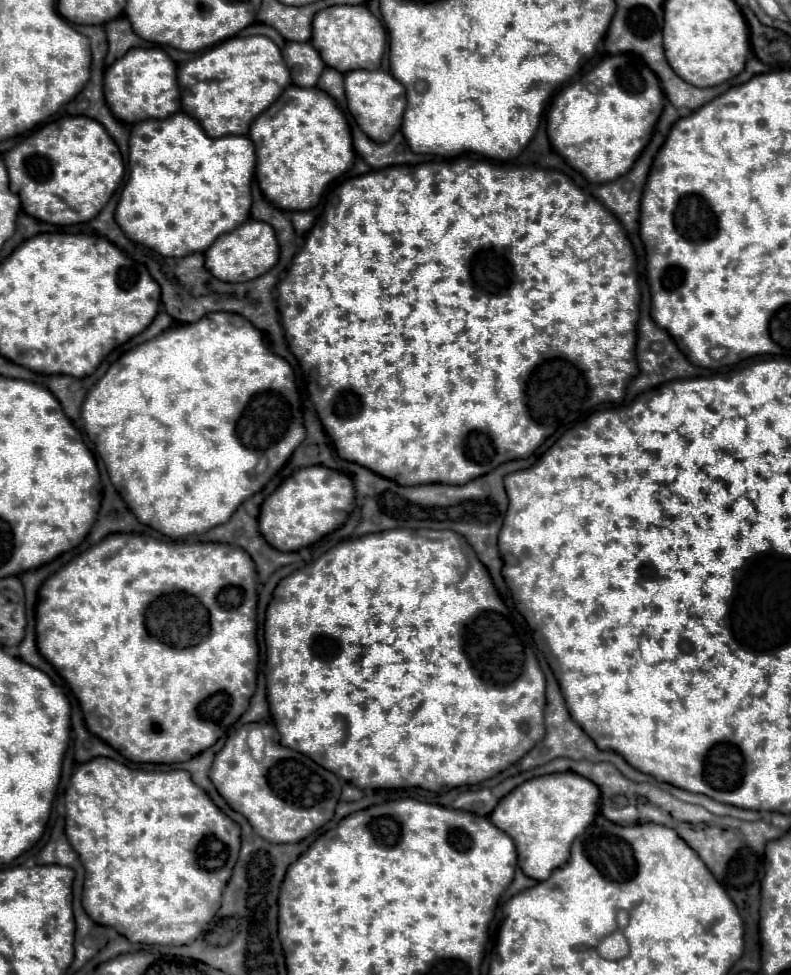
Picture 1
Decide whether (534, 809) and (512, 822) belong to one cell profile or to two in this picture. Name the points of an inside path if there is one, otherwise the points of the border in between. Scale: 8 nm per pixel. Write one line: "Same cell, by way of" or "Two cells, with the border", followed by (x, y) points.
Same cell, by way of (522, 814)

